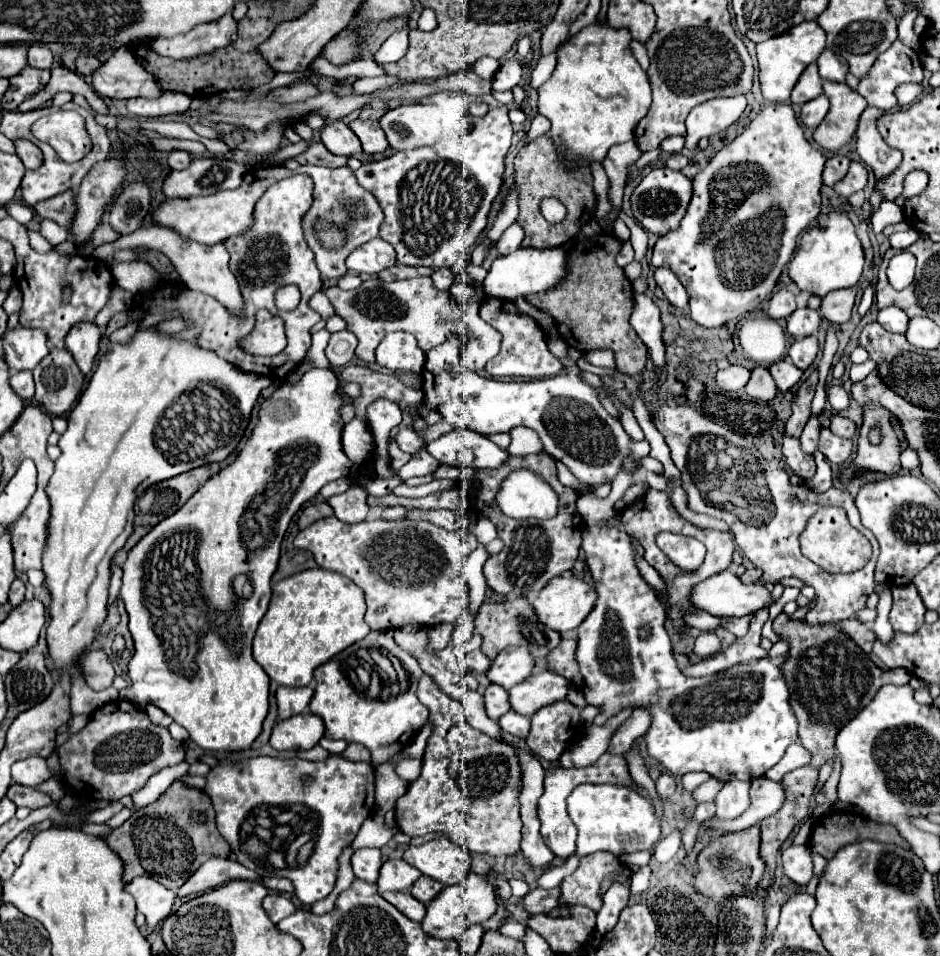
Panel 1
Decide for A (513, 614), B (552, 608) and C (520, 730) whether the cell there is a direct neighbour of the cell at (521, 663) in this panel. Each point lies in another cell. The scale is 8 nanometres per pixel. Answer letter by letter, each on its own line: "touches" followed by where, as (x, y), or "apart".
A: touches (518, 646)
B: apart
C: apart

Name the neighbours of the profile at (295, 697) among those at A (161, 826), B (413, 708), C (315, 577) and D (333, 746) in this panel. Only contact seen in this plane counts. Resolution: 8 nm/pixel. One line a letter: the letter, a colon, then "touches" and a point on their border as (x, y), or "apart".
A: apart
B: touches (311, 697)
C: touches (296, 686)
D: apart

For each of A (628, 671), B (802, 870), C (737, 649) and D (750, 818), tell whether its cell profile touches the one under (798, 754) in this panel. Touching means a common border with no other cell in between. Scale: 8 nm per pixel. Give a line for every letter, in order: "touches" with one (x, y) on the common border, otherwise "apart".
A: touches (780, 759)
B: apart
C: apart
D: touches (772, 779)

